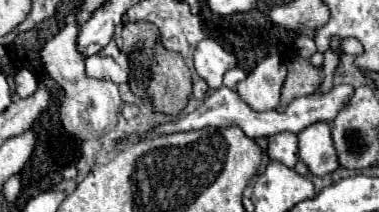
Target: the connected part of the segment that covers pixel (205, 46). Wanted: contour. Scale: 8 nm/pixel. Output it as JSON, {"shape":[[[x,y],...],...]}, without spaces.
{"shape":[[[203,39],[195,49],[195,69],[199,77],[207,81],[209,89],[219,89],[223,83],[223,73],[235,65],[235,57],[227,53],[215,39]]]}

